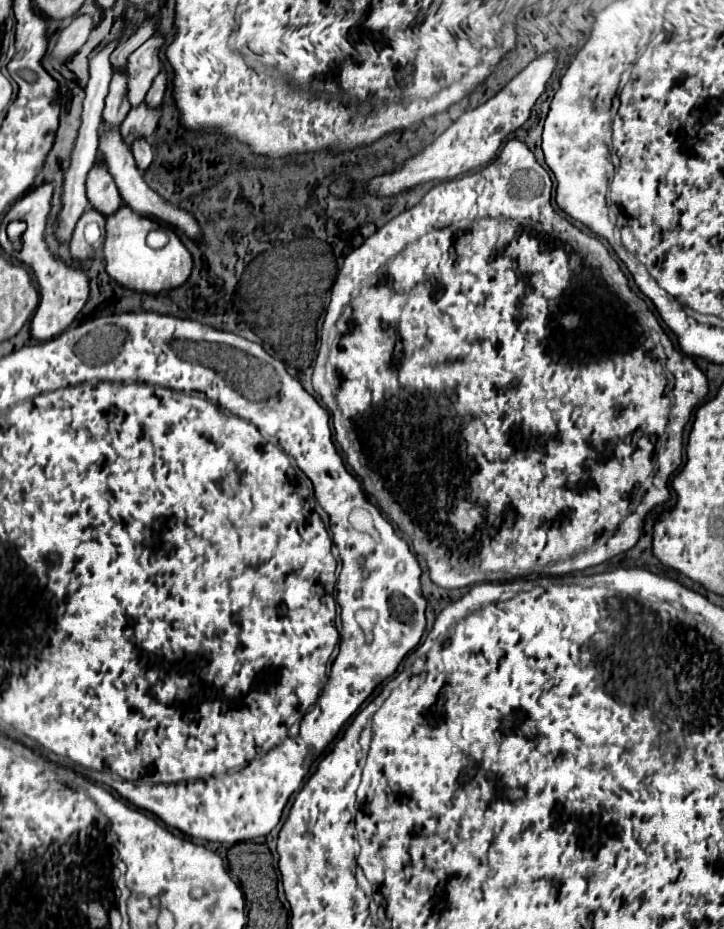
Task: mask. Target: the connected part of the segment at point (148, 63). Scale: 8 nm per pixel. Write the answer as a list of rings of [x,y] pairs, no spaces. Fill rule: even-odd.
[[[160,36],[148,38],[128,58],[128,102],[132,108],[140,106],[150,90],[156,74],[160,74],[158,48],[162,46]]]

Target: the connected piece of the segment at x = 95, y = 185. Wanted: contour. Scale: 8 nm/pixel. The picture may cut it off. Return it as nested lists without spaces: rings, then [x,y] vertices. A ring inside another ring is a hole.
[[[94,166],[90,170],[86,188],[88,188],[90,206],[96,212],[100,212],[102,216],[112,216],[120,208],[122,198],[118,194],[116,184],[114,184],[106,166]]]

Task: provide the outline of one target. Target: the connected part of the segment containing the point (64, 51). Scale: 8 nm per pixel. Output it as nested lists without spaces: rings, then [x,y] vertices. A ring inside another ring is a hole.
[[[90,16],[72,18],[72,22],[66,28],[62,28],[62,32],[58,36],[58,42],[52,48],[50,56],[56,58],[56,60],[74,56],[84,46],[84,42],[88,40],[90,30],[92,30],[92,18]]]

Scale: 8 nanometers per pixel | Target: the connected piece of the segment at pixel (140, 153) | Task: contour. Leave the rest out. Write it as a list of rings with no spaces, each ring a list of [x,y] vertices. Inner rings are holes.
[[[136,140],[132,144],[132,154],[134,154],[134,160],[136,160],[136,166],[140,172],[146,172],[154,160],[154,152],[152,152],[152,146],[146,142],[146,140]]]

